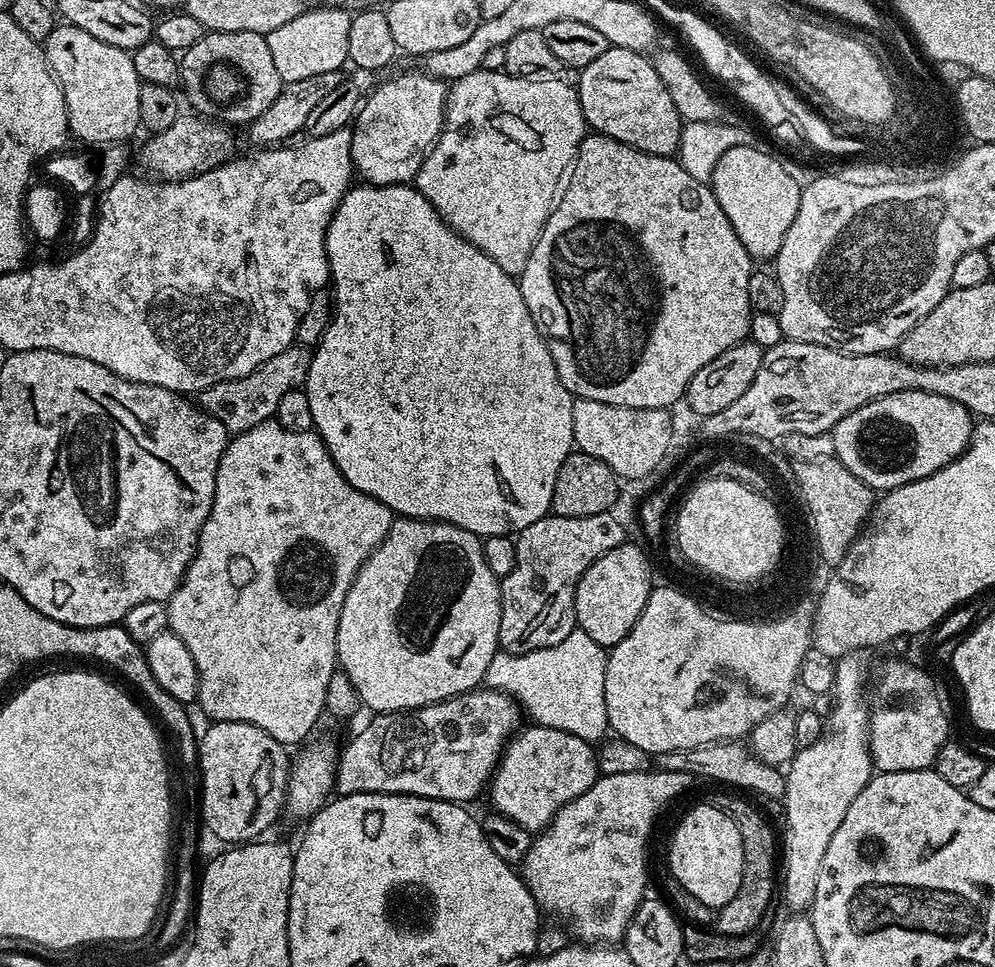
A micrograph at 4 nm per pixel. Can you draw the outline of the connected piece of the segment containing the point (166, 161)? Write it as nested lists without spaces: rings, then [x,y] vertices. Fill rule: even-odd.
[[[181,114],[166,130],[149,135],[140,148],[140,164],[147,175],[161,181],[184,180],[217,164],[231,161],[237,155],[236,140],[229,125],[199,114]]]

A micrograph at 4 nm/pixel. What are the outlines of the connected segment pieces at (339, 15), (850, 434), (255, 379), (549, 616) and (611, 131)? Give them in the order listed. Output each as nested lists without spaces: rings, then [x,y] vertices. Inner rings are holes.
[[[309,7],[302,14],[298,14],[298,18],[278,26],[278,30],[268,32],[270,55],[274,57],[274,66],[278,69],[280,81],[288,84],[301,81],[302,78],[314,77],[314,74],[340,72],[348,64],[346,46],[350,39],[352,16],[341,8]]]
[[[902,390],[858,406],[842,422],[832,427],[835,459],[841,460],[862,482],[874,490],[887,490],[918,482],[968,449],[974,417],[958,402],[942,398],[942,394],[926,394],[922,390]]]
[[[293,344],[281,354],[276,354],[264,362],[258,370],[242,378],[228,379],[226,382],[208,387],[197,395],[197,403],[204,412],[218,418],[230,434],[244,432],[251,426],[256,426],[258,422],[271,419],[284,396],[294,389],[297,391],[303,387],[311,361],[311,351],[305,345]]]
[[[612,512],[590,514],[590,518],[562,518],[546,515],[526,526],[515,537],[514,568],[500,580],[500,648],[510,654],[526,654],[546,646],[558,646],[566,634],[577,631],[576,587],[582,574],[602,554],[625,543],[624,528]]]
[[[610,46],[606,54],[594,58],[590,66],[579,69],[578,76],[580,76],[578,91],[584,123],[593,133],[609,136],[626,146],[655,156],[672,156],[679,149],[682,127],[680,115],[670,94],[666,94],[666,86],[662,86],[662,78],[658,78],[651,59],[645,53]]]

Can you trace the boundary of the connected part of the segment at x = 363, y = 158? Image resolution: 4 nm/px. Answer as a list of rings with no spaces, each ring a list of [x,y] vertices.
[[[417,70],[417,72],[404,72],[401,76],[378,85],[369,96],[367,93],[351,125],[352,167],[355,175],[363,183],[390,186],[415,181],[422,162],[436,144],[436,139],[440,137],[444,125],[444,104],[448,101],[448,89],[449,85],[445,81],[438,80],[423,70]]]

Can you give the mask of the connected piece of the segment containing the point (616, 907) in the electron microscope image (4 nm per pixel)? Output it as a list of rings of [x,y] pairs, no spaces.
[[[645,770],[630,774],[610,774],[600,776],[586,794],[578,794],[552,819],[552,823],[533,839],[528,853],[522,861],[524,884],[536,900],[541,913],[548,912],[577,941],[589,946],[616,946],[623,941],[630,918],[646,898],[648,888],[648,835],[652,823],[660,816],[660,811],[675,796],[680,796],[688,788],[690,777],[687,772],[665,772]]]

